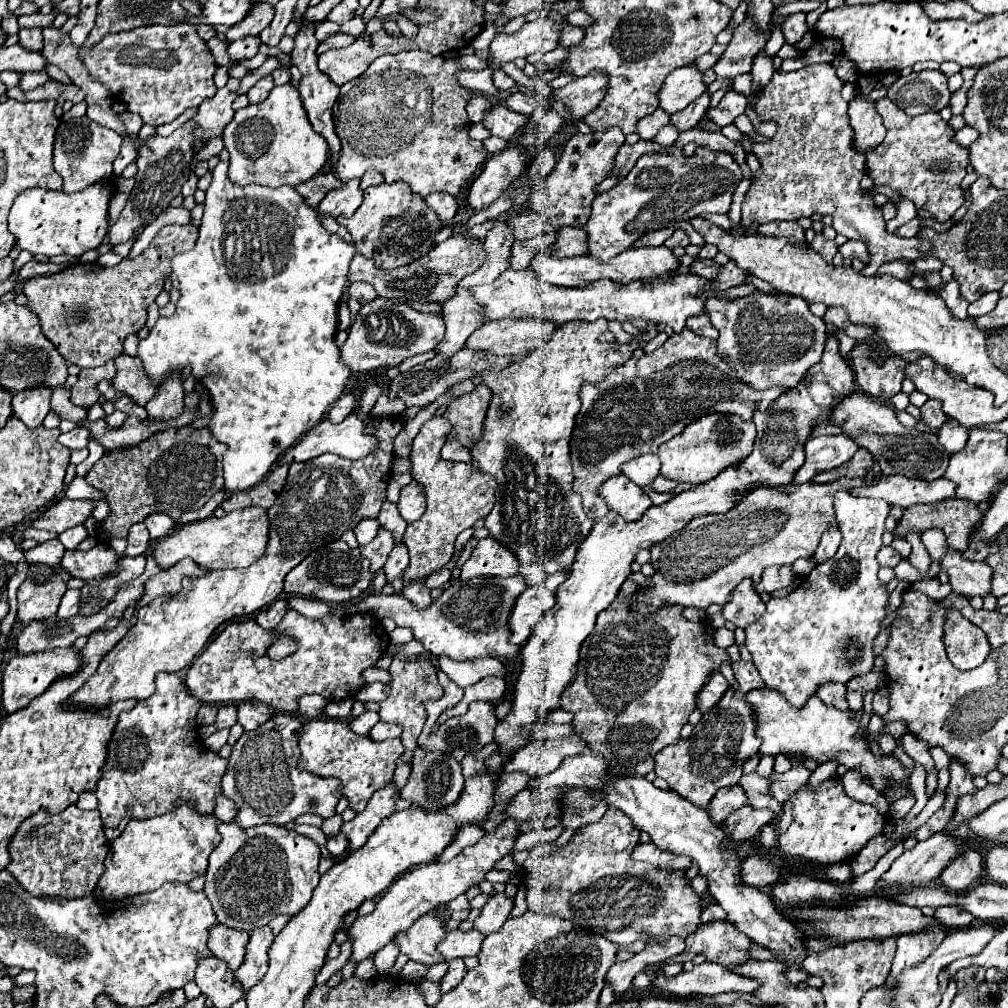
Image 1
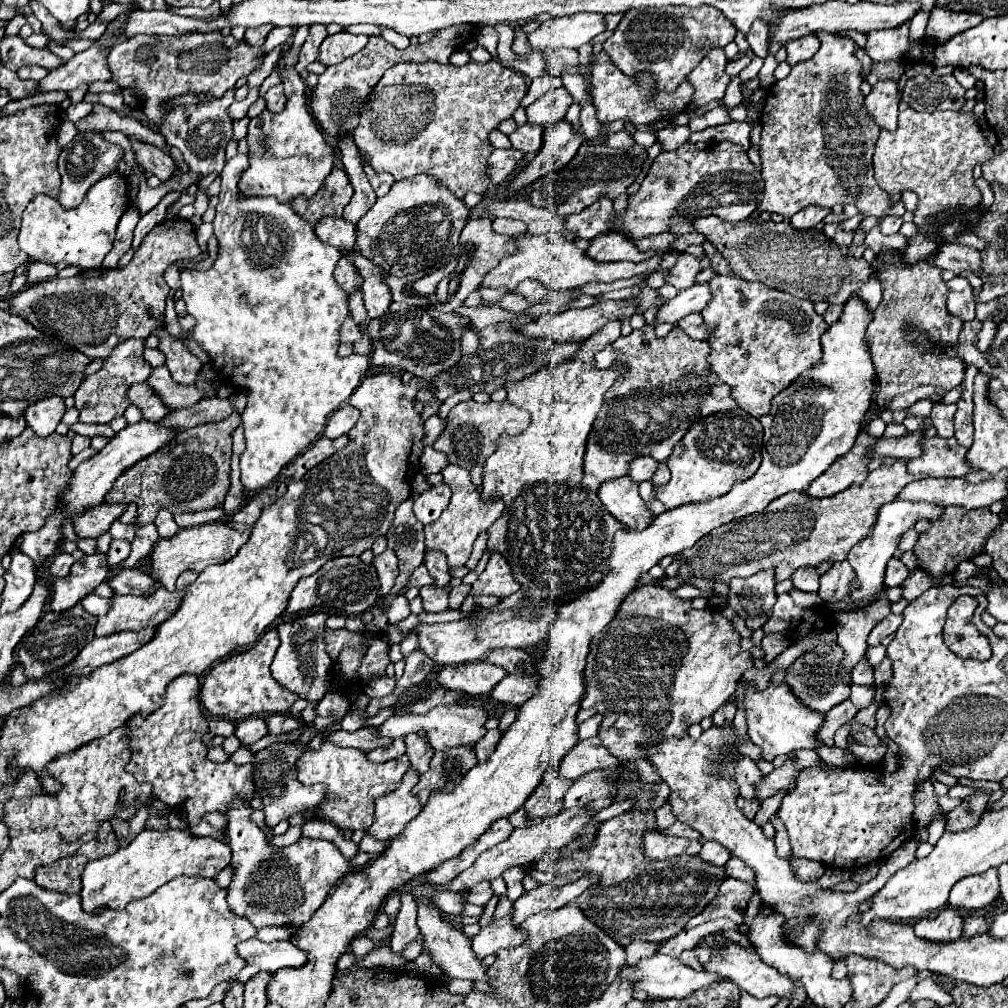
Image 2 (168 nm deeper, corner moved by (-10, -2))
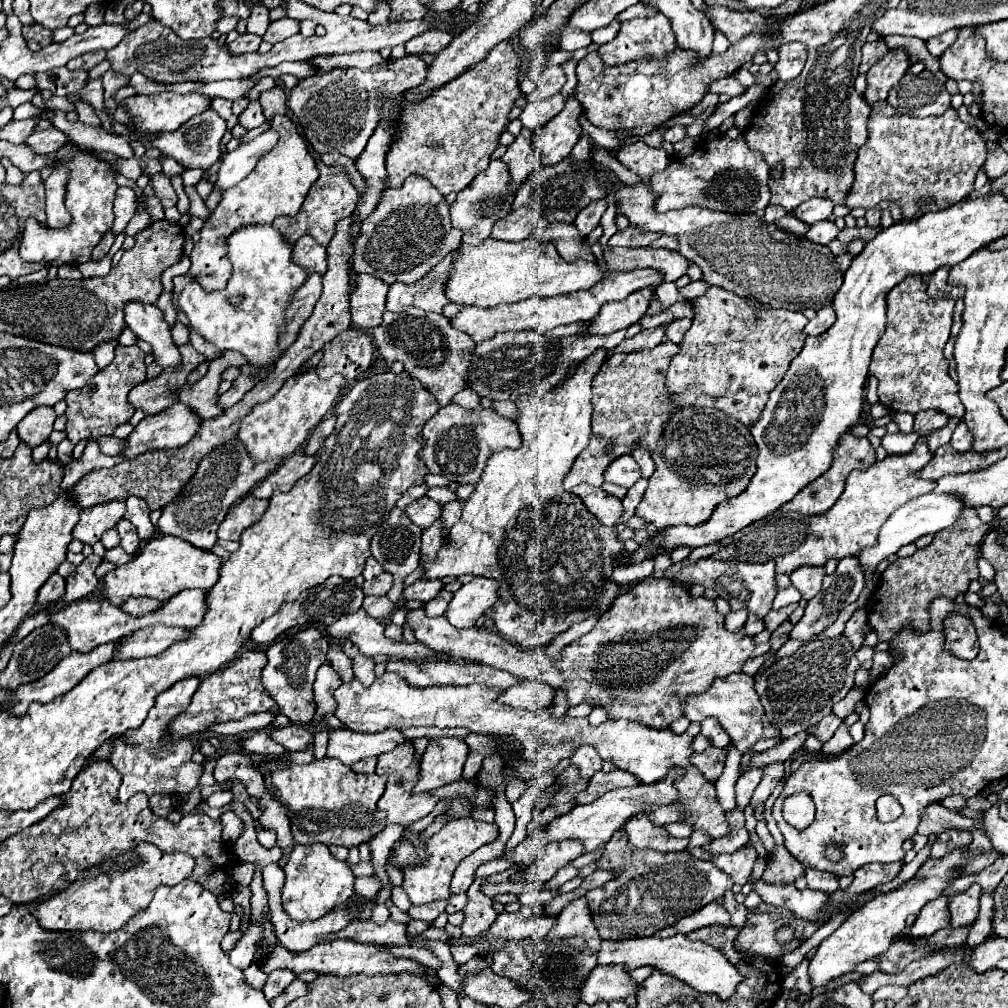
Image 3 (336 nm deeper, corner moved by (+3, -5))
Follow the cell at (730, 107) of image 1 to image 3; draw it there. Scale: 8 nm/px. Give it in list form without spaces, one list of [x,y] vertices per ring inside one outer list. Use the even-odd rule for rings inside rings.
[[[672,126],[672,128],[668,128],[668,130],[662,134],[662,140],[676,144],[676,142],[680,142],[684,136],[686,136],[686,126]]]

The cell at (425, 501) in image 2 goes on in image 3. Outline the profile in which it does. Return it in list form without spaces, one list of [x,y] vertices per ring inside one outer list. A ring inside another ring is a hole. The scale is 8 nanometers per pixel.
[[[422,496],[420,500],[412,502],[408,508],[406,508],[406,516],[420,528],[428,528],[442,512],[442,506],[434,500],[430,500],[428,496]]]

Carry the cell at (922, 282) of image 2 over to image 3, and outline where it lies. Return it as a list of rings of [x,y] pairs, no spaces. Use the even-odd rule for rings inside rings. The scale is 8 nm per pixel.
[[[908,276],[888,292],[888,326],[872,352],[870,364],[870,372],[878,378],[878,398],[886,408],[910,414],[938,410],[950,418],[964,416],[958,386],[950,380],[948,360],[942,354],[954,322],[954,306],[954,300],[952,304],[932,300],[920,276]]]

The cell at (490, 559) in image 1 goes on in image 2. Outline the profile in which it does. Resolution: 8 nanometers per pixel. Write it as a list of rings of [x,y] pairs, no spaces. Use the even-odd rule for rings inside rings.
[[[491,553],[485,571],[479,575],[479,579],[471,587],[471,595],[495,595],[503,599],[515,593],[519,587],[521,585],[513,581],[513,573],[505,557],[501,557],[501,553]]]

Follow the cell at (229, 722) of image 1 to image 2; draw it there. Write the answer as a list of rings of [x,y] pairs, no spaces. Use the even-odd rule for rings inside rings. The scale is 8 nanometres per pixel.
[[[245,717],[245,721],[237,721],[235,735],[239,737],[239,741],[243,745],[249,745],[249,743],[261,739],[263,735],[267,735],[267,725],[265,725],[263,717]]]

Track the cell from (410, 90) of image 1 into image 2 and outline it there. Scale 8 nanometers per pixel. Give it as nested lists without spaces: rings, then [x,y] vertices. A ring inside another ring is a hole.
[[[437,61],[397,63],[385,71],[383,79],[373,87],[373,93],[369,93],[367,109],[359,115],[359,125],[353,129],[353,139],[365,161],[369,161],[377,173],[387,171],[397,181],[427,173],[447,187],[457,199],[463,199],[467,193],[483,195],[489,187],[487,171],[489,155],[493,151],[487,135],[489,131],[497,129],[501,119],[509,119],[513,115],[525,93],[525,77],[497,61],[469,61],[463,67],[455,67],[451,63],[441,65]]]

